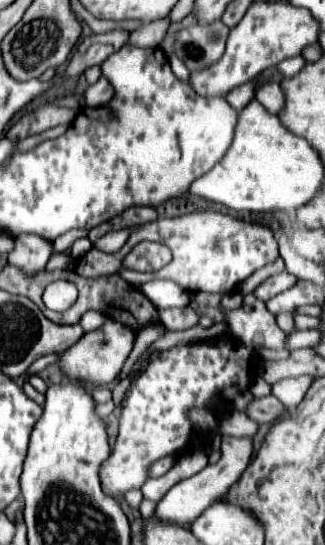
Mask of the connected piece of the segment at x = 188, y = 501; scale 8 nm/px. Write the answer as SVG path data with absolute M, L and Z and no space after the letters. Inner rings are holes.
M226 436L222 438L222 448L220 448L220 460L214 464L208 464L206 468L202 468L198 474L180 480L178 484L174 484L166 496L158 502L156 508L156 518L164 520L164 522L172 522L172 524L180 524L180 526L190 526L204 508L208 508L212 502L220 500L228 488L240 478L240 474L246 470L250 456L252 456L252 438L244 436L244 438L232 438Z

